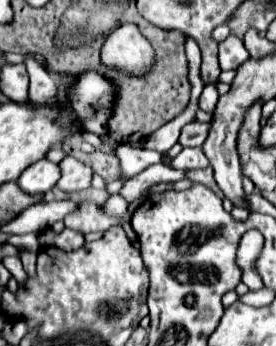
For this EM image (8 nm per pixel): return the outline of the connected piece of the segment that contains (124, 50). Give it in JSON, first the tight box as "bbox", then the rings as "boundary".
{"bbox":[101,24,153,74],"boundary":[[[135,24],[119,26],[103,44],[101,60],[105,66],[127,70],[131,74],[147,74],[153,62],[151,44]]]}

